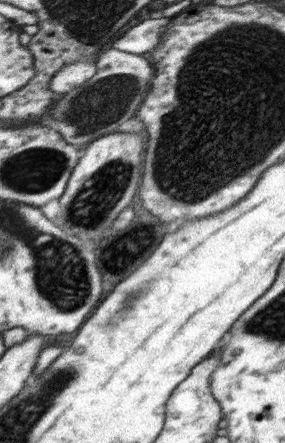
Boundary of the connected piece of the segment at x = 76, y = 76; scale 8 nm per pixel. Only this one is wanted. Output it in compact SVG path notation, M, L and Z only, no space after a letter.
M96 61L70 62L50 79L50 90L53 90L58 96L66 94L73 88L88 82L96 74L96 71Z

